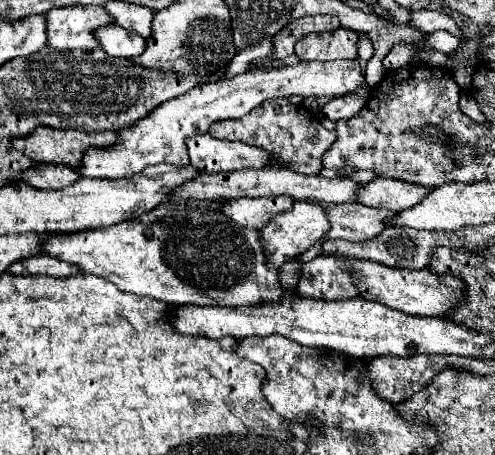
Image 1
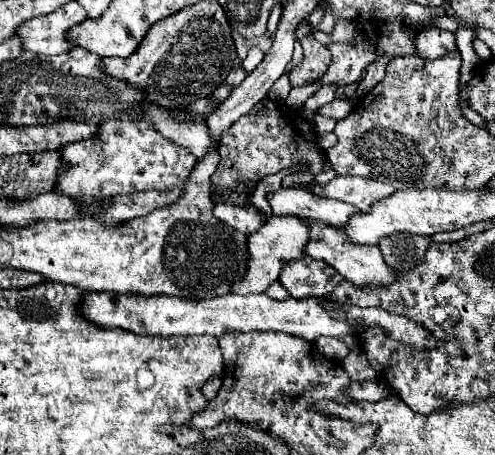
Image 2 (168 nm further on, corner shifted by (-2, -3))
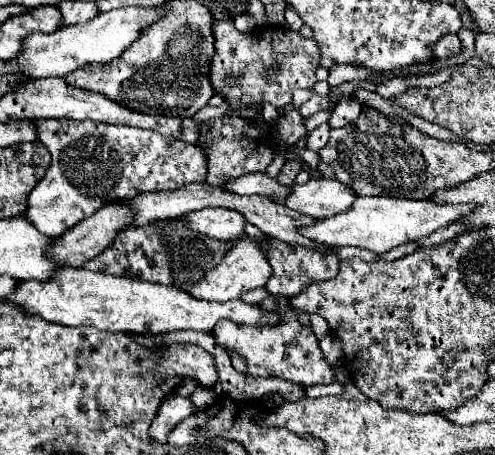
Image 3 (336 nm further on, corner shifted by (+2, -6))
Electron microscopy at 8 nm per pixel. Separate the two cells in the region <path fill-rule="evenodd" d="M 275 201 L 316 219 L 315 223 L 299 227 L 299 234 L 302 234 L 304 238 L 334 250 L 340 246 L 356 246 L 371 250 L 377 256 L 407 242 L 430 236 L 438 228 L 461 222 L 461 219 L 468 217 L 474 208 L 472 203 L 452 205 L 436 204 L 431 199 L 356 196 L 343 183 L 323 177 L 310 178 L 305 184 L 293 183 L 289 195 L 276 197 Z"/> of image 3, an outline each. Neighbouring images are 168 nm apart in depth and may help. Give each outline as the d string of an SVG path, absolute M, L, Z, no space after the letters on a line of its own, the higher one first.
M310 178L305 184L290 187L286 197L276 197L278 204L283 204L310 218L328 218L341 214L354 205L355 193L343 183L330 178Z
M356 196L351 209L328 218L316 219L315 223L299 227L299 234L312 242L338 249L340 246L356 246L371 250L377 256L398 248L407 242L430 236L438 228L461 222L473 211L472 203L436 204L433 200L410 200L385 196Z

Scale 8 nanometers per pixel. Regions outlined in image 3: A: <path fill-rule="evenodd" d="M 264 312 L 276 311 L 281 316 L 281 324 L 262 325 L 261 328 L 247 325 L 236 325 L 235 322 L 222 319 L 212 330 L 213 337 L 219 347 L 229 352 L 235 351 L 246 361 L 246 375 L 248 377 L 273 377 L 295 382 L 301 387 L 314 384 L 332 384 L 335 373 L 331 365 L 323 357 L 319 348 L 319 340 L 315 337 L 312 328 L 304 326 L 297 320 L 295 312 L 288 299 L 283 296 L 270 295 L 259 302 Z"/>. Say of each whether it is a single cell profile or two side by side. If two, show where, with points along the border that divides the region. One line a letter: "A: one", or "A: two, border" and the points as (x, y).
A: one

